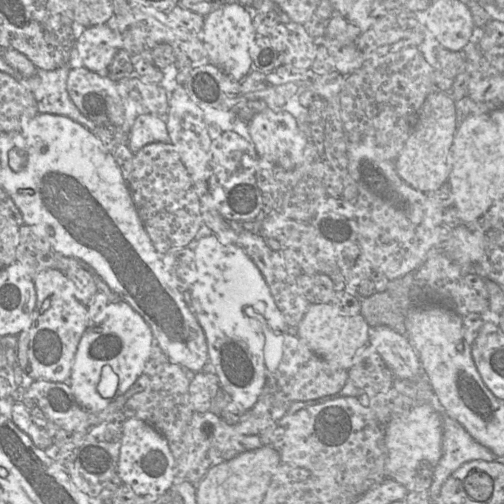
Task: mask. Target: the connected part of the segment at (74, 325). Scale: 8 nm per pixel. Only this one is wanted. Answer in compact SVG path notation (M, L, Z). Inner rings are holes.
M90 267L90 273L83 268L69 268L66 271L47 269L34 276L36 289L36 307L33 311L31 325L17 336L18 363L28 377L32 380L45 380L50 382L68 382L79 342L89 326L87 307L92 300L95 288L103 292L109 302L124 301L123 298L112 292L109 286Z

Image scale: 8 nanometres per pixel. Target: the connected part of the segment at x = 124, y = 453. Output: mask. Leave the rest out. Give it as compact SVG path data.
M126 418L121 424L121 427L122 439L117 473L122 483L129 485L136 494L143 497L156 497L169 492L173 484L176 482L176 462L167 439L152 425L141 419Z

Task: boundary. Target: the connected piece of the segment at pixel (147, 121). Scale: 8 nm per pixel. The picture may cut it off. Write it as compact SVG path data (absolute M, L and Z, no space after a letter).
M147 112L135 119L127 145L135 154L150 143L169 143L169 134L165 118Z

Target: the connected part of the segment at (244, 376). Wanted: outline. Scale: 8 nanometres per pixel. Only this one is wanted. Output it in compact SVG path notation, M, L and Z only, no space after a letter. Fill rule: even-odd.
M214 235L195 239L189 246L195 255L197 281L188 288L192 313L202 327L208 348L209 363L224 391L236 405L249 410L257 401L269 375L263 356L264 331L284 331L287 324L278 309L261 272L237 244L222 244Z

